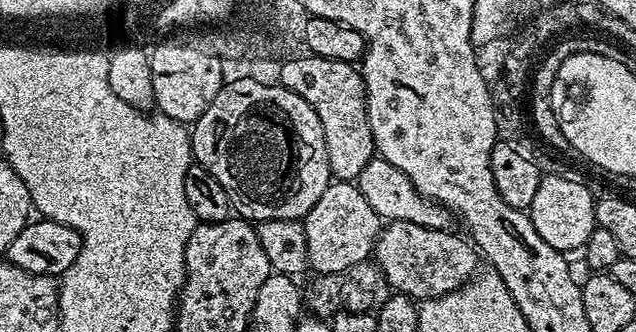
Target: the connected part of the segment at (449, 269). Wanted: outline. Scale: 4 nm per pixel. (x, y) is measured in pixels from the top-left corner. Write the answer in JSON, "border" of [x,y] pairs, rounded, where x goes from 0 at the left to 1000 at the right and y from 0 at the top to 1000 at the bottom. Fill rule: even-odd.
{"border":[[[646,666],[610,672],[593,714],[586,777],[610,846],[612,864],[651,907],[675,907],[703,889],[733,858],[752,816],[756,789],[748,744],[709,693],[667,687]]]}

